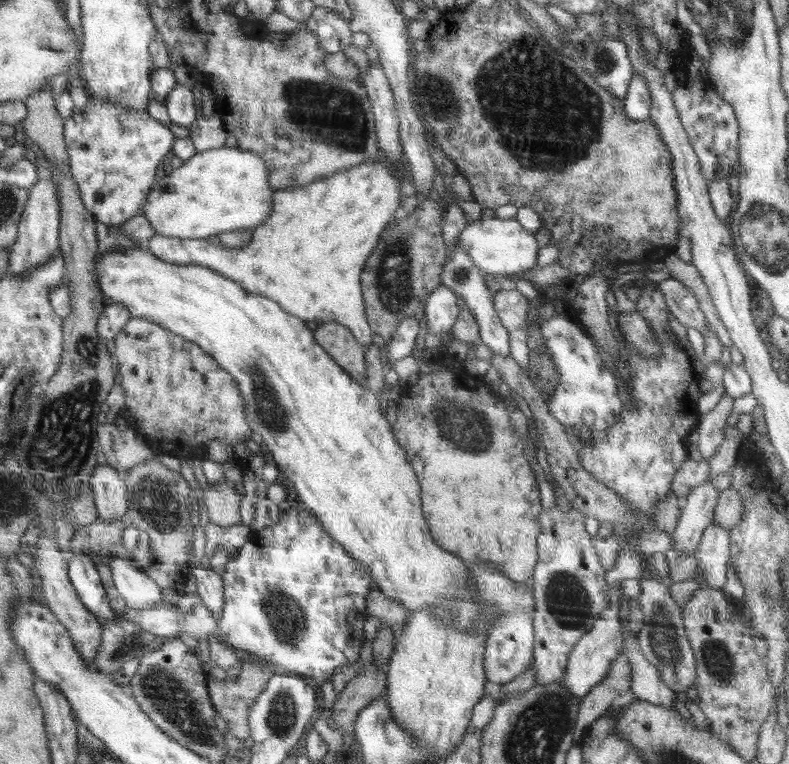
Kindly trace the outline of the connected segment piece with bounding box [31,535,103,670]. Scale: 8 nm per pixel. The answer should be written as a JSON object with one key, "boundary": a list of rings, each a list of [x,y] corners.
{"boundary":[[[40,535],[36,545],[36,552],[31,555],[34,558],[36,572],[42,580],[41,595],[48,602],[48,608],[53,615],[64,624],[66,630],[73,638],[74,646],[90,666],[96,670],[96,656],[100,643],[102,641],[103,626],[100,618],[92,615],[78,597],[75,588],[72,586],[68,574],[68,554],[59,549],[56,540],[48,538],[46,535]]]}

